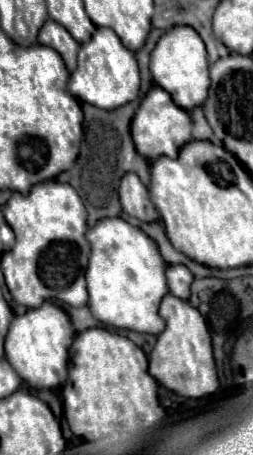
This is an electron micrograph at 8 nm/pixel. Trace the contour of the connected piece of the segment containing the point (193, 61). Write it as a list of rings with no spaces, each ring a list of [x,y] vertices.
[[[184,25],[172,27],[168,33],[164,33],[152,51],[150,73],[154,83],[160,85],[164,91],[168,91],[178,107],[186,111],[200,107],[206,101],[206,91],[210,87],[206,47],[200,35],[192,27],[184,27]]]

